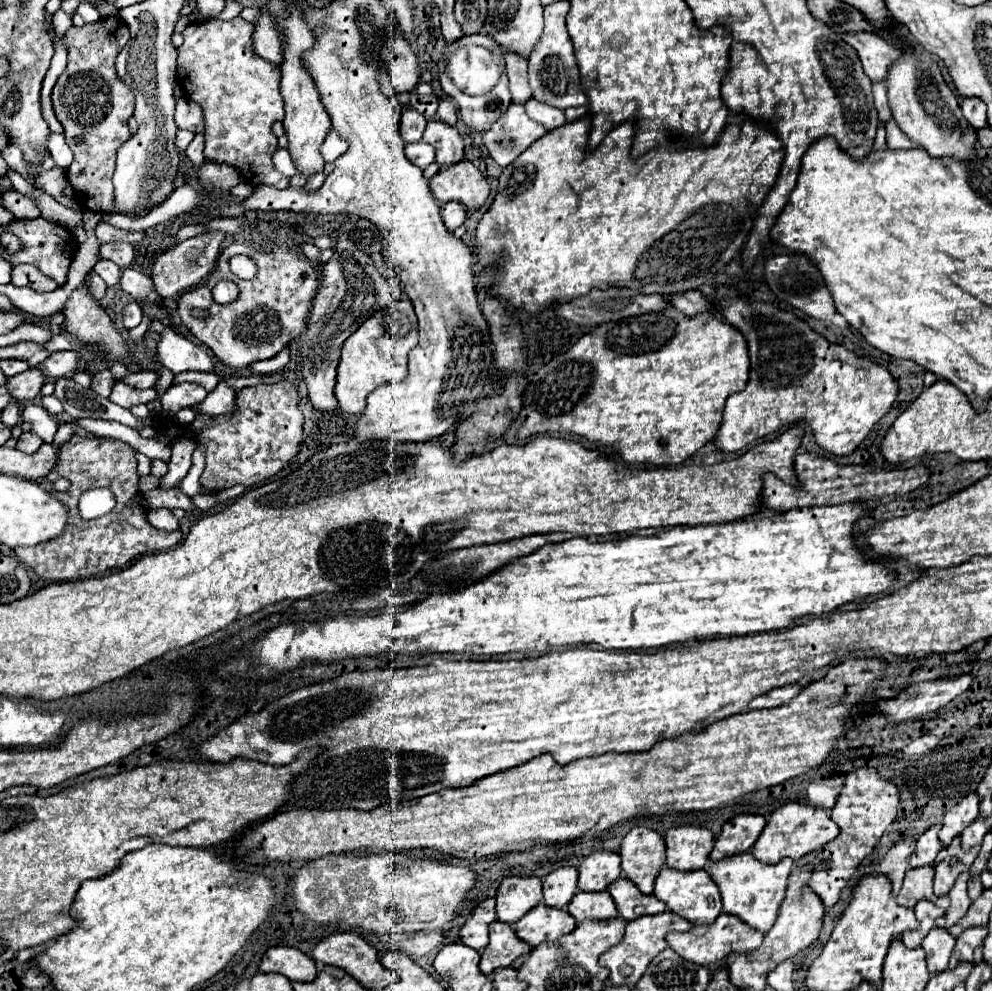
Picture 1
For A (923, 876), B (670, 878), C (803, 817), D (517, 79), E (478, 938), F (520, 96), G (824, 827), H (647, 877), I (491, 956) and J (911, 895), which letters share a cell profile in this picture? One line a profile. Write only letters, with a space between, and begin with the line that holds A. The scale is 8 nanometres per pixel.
A J
B
C G
D F
E
H
I

